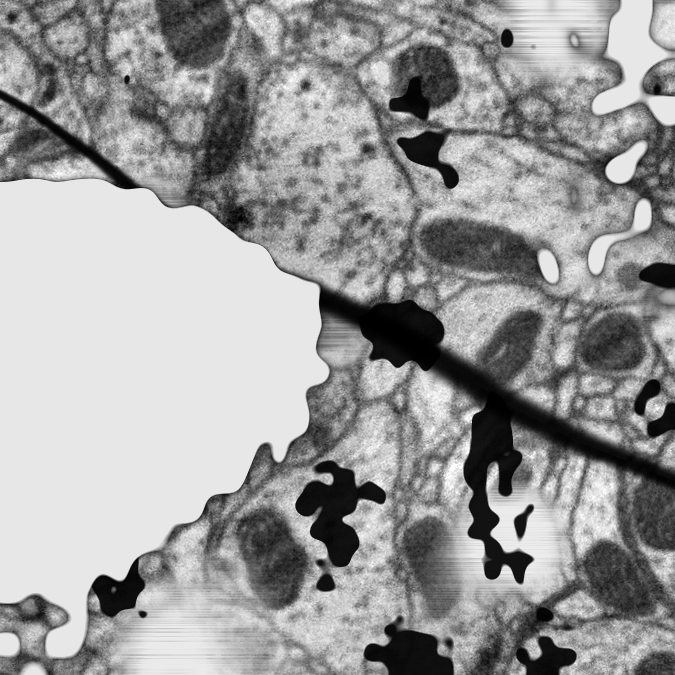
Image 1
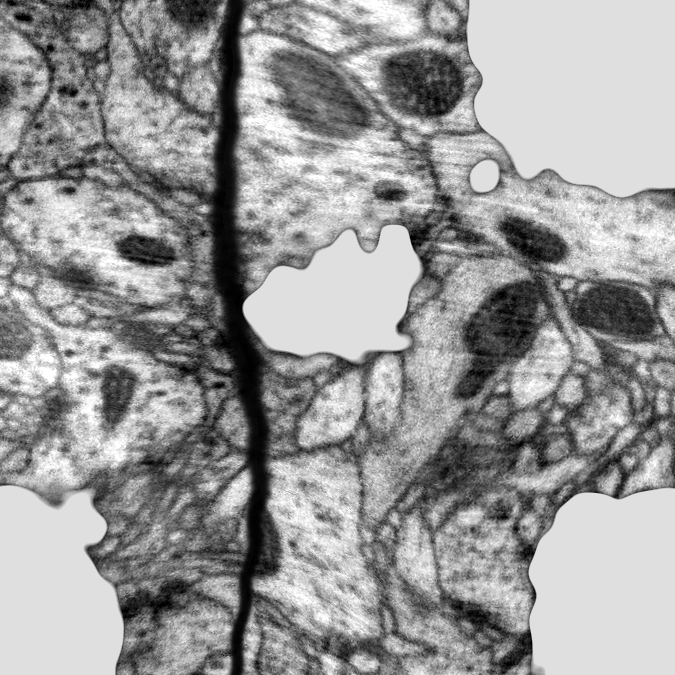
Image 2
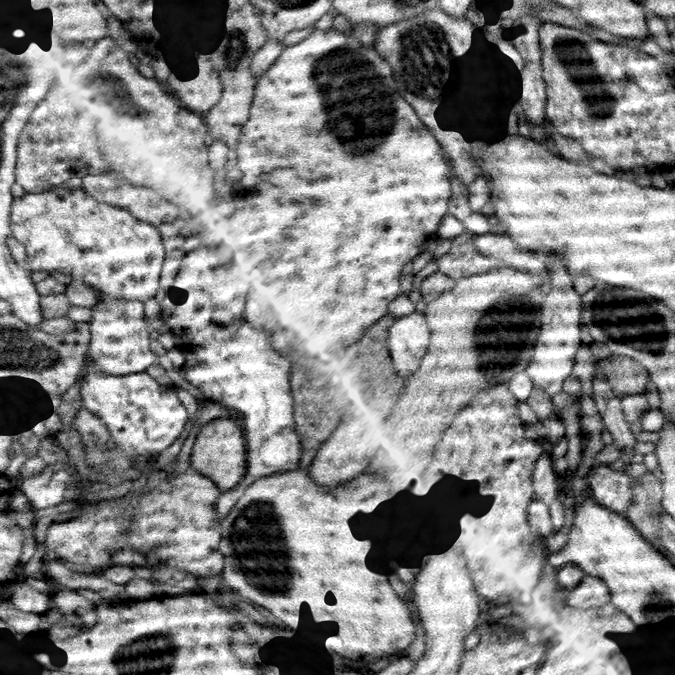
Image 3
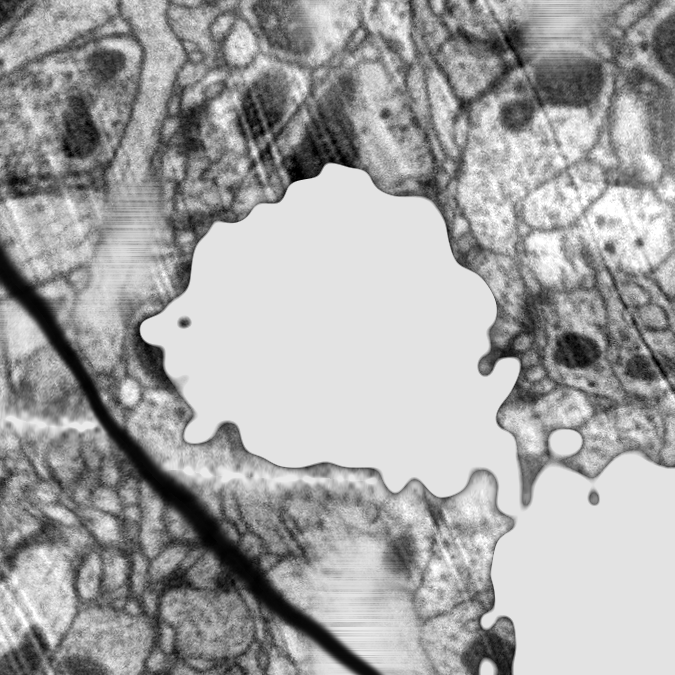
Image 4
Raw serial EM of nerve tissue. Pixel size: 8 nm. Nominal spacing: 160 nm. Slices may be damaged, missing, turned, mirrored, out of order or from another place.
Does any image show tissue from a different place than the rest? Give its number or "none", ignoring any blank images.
none

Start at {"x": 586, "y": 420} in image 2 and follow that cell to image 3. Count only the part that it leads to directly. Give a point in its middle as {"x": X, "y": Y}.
{"x": 611, "y": 488}

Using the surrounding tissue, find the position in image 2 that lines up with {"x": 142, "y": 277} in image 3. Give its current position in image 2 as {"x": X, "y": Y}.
{"x": 155, "y": 267}

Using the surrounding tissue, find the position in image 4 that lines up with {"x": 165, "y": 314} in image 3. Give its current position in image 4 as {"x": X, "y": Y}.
{"x": 529, "y": 321}

